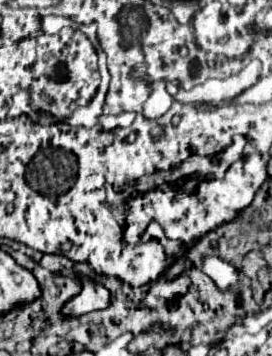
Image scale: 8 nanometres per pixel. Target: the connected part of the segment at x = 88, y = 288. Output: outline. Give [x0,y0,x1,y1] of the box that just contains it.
[64,280,110,316]

